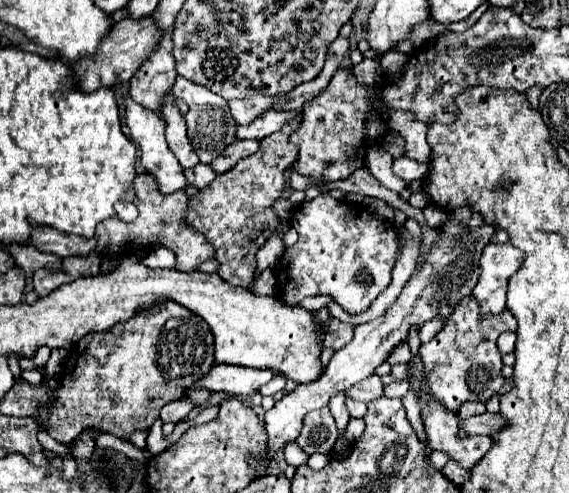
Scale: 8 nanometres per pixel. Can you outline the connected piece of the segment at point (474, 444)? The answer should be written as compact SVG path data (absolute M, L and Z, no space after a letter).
M419 356L411 358L411 372L415 376L415 384L417 384L417 394L419 394L419 404L421 404L421 416L423 416L423 424L425 424L425 432L429 438L429 446L433 450L441 450L445 452L451 460L455 460L461 468L465 468L467 472L491 450L493 440L491 436L467 436L467 438L459 438L459 418L455 414L447 414L447 410L443 410L443 406L439 406L439 402L431 402L431 398L427 398L427 388L423 386L423 364L419 362Z

